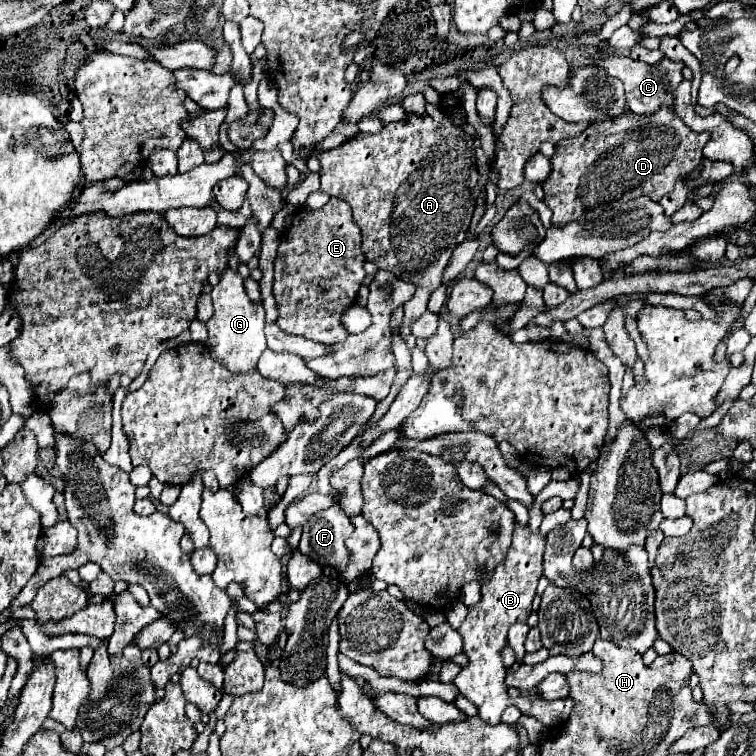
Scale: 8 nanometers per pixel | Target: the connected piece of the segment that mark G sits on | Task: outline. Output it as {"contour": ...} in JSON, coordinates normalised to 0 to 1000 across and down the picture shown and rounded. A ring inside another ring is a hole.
{"contour":[[[300,352],[300,360],[290,362],[290,376],[279,384],[282,405],[284,413],[279,423],[274,426],[274,439],[276,439],[276,452],[274,458],[279,460],[279,471],[284,471],[287,481],[295,481],[306,495],[332,495],[340,489],[340,476],[348,468],[348,455],[351,455],[351,442],[348,442],[348,429],[351,429],[351,410],[348,402],[335,399],[324,381],[321,381],[321,368],[316,360],[306,357]]]}

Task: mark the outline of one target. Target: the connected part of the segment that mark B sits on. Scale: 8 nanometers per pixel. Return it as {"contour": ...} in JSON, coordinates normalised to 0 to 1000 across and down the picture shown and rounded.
{"contour":[[[681,690],[679,717],[676,717],[676,725],[673,725],[665,746],[660,746],[660,751],[655,751],[655,757],[649,757],[649,762],[644,767],[639,767],[636,794],[628,802],[618,804],[618,817],[604,833],[612,841],[612,862],[620,870],[620,878],[610,884],[610,889],[604,892],[604,897],[599,902],[610,913],[610,918],[634,937],[634,950],[642,952],[644,958],[660,958],[665,939],[673,934],[673,926],[679,926],[668,910],[671,889],[665,881],[663,862],[671,854],[673,828],[684,825],[684,823],[697,823],[697,817],[702,812],[702,796],[708,791],[708,778],[710,778],[713,765],[718,762],[718,730],[721,730],[721,709],[716,704],[702,704],[700,696],[689,696]]]}

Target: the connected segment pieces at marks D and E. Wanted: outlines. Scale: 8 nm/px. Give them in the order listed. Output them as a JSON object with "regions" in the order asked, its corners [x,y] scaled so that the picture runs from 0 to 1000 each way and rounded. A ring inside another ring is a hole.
{"regions":[[[[882,143],[866,148],[864,172],[845,172],[845,159],[851,156],[835,148],[824,148],[824,153],[813,159],[782,164],[766,180],[755,185],[742,185],[734,193],[734,204],[729,206],[729,233],[724,233],[724,238],[718,241],[721,270],[731,280],[734,299],[766,291],[787,291],[787,286],[798,283],[798,275],[821,272],[843,259],[858,259],[861,265],[872,267],[882,254],[890,251],[898,235],[911,235],[914,228],[927,217],[930,193],[940,181],[938,175],[919,177],[911,167],[903,164],[898,153],[893,153],[893,148],[882,148]]],[[[438,262],[422,278],[396,272],[388,283],[385,302],[374,307],[364,344],[361,389],[369,407],[366,431],[425,455],[454,452],[459,439],[451,431],[451,418],[470,399],[478,381],[483,368],[480,349],[478,304],[467,296],[464,275],[456,265]]]]}

